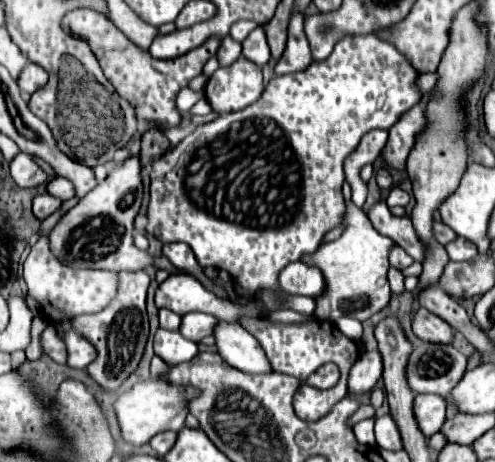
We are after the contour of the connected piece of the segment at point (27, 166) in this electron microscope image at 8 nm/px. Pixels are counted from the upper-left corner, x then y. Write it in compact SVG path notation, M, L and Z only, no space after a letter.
M18 154L10 162L10 174L18 188L34 188L46 182L46 172L38 164L34 164L32 156L28 154Z

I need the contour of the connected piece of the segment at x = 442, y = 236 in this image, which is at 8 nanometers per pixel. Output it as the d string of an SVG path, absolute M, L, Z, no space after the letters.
M434 220L434 238L444 246L444 244L448 244L448 242L452 242L454 238L456 238L456 234L454 234L454 230L450 230L444 222L440 222L440 220Z

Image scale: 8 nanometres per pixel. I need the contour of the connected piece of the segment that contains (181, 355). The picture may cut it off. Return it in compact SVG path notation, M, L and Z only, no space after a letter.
M158 328L154 336L154 352L168 366L176 366L182 362L190 362L198 354L198 344L194 344L192 340L186 340L180 332Z

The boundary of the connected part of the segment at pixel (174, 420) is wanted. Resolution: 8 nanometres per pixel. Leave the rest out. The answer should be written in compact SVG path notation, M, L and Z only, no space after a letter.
M146 380L136 384L132 390L124 392L114 404L122 428L122 438L132 446L142 446L150 442L150 438L158 432L182 430L188 416L186 402L190 402L190 398L198 398L198 390L190 390L190 386L174 386L166 380Z

